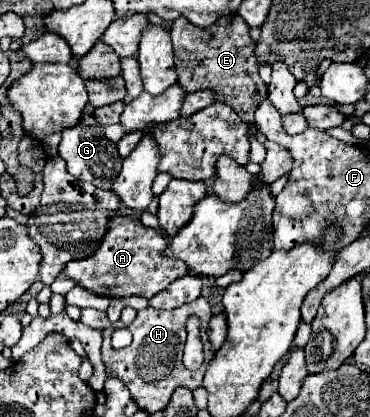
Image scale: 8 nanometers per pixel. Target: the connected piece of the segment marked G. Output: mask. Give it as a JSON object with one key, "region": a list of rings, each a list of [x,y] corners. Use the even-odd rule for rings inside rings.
{"region":[[[83,115],[83,119],[63,131],[63,139],[59,143],[59,157],[67,163],[67,171],[81,181],[93,183],[99,189],[111,189],[119,171],[121,171],[121,155],[117,153],[117,145],[107,141],[103,135],[103,127],[95,121],[93,115]]]}

